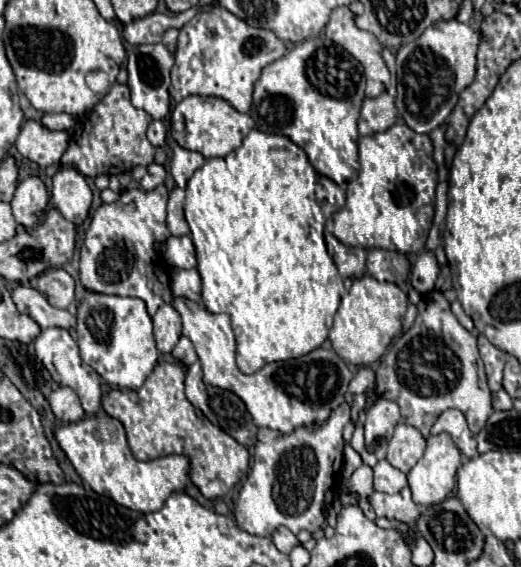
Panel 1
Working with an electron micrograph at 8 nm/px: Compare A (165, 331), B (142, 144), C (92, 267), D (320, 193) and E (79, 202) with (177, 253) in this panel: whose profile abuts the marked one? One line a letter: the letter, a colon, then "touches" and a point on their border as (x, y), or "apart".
A: apart
B: apart
C: touches (164, 261)
D: touches (195, 250)
E: apart

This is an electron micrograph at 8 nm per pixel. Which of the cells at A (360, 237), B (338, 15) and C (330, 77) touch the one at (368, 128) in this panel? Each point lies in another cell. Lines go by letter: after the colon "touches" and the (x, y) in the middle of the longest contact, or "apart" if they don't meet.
A: touches (380, 131)
B: touches (377, 96)
C: touches (359, 116)

